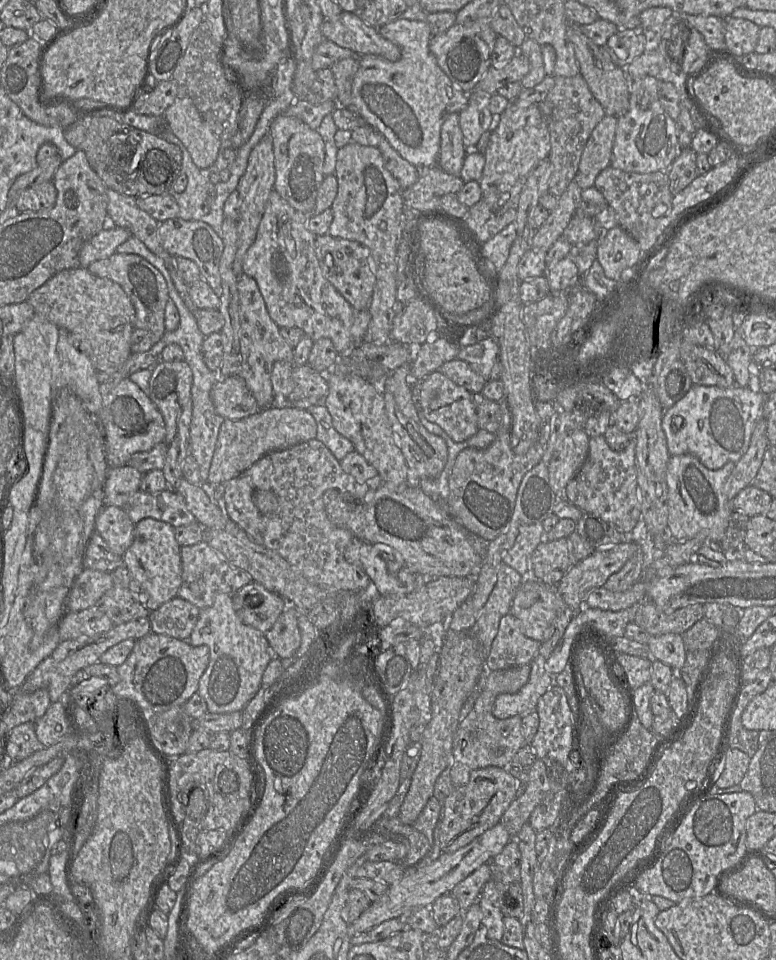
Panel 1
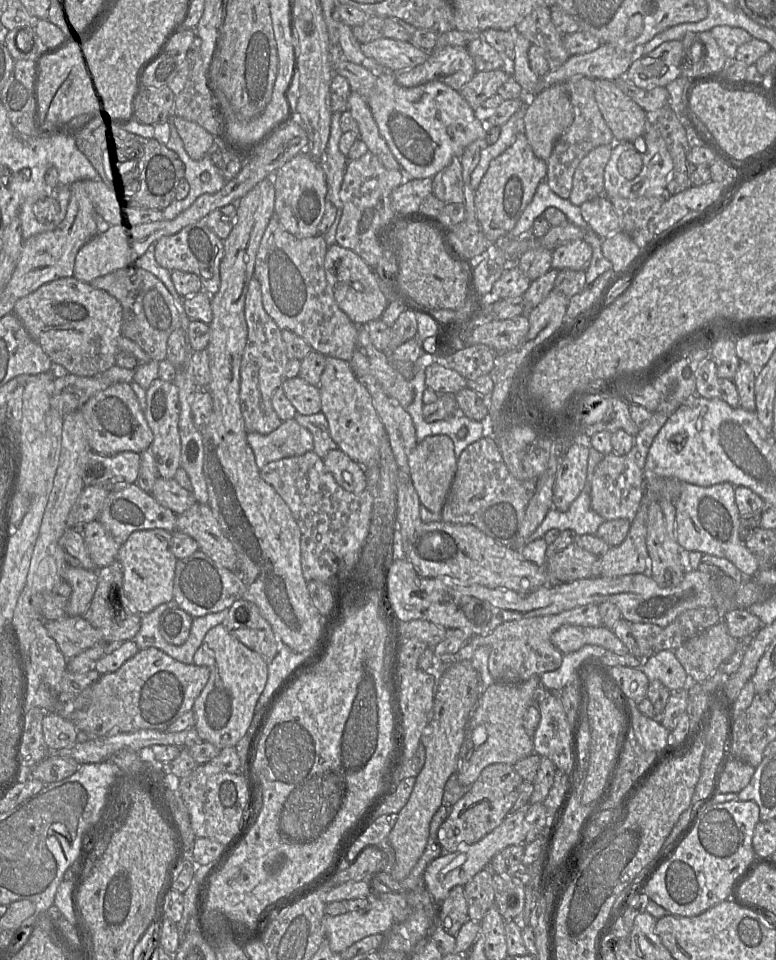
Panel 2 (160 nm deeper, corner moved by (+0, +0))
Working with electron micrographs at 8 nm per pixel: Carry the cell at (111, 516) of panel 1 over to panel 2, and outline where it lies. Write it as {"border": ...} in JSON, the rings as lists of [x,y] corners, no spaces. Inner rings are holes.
{"border":[[[96,519],[81,528],[85,546],[96,570],[118,560],[121,545]]]}

